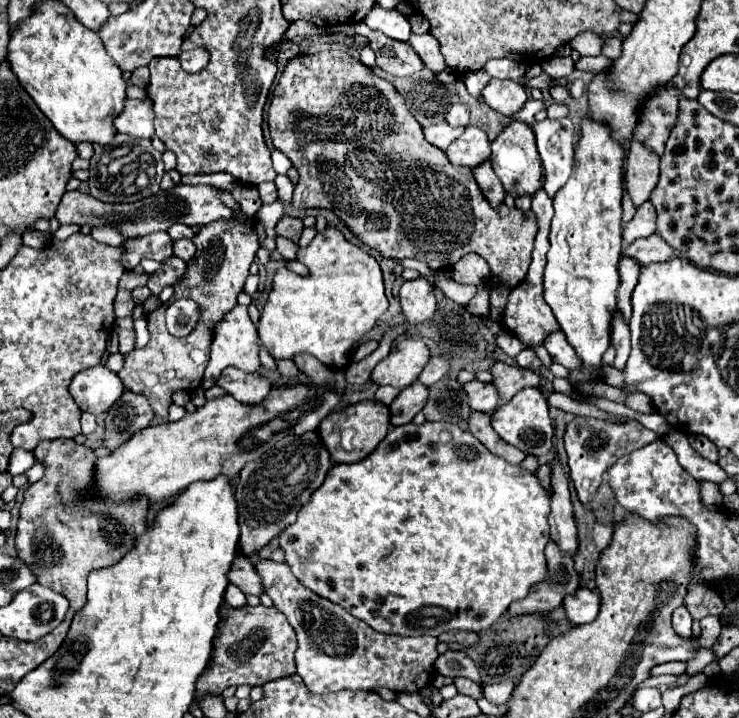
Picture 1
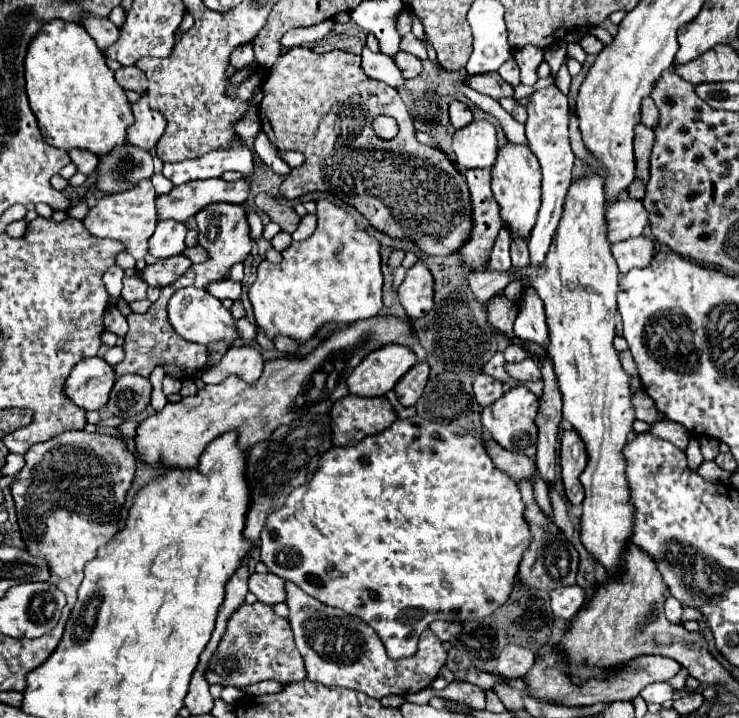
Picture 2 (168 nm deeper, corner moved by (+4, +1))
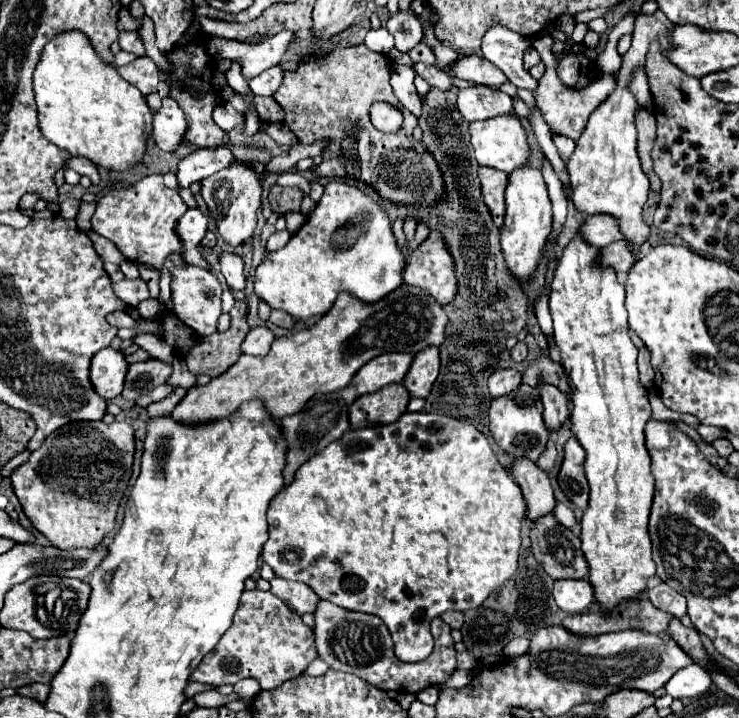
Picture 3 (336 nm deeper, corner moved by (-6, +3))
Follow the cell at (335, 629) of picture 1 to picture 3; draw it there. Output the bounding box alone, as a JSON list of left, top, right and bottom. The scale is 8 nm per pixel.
[314,601,456,693]

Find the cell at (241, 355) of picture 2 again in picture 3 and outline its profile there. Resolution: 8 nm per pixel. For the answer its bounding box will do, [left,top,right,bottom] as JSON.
[242,325,276,357]

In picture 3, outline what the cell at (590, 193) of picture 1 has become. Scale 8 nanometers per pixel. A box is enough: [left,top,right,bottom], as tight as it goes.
[550,233,656,609]

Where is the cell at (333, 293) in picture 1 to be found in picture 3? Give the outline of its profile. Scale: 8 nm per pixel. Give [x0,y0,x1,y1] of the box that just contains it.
[254,181,406,319]

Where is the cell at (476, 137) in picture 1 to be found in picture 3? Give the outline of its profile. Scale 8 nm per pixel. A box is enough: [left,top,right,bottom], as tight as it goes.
[470,115,530,175]

